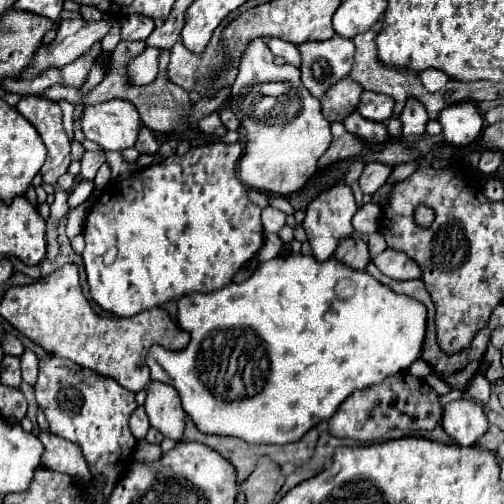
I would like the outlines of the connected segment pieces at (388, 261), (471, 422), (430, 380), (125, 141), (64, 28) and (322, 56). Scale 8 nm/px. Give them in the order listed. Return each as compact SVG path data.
M386 249L382 253L378 253L376 257L372 257L372 263L388 277L392 279L418 279L420 277L420 267L408 259L404 253L394 251L394 249Z
M474 399L452 401L444 407L442 427L462 447L476 445L478 439L488 431L488 419L480 403Z
M431 373L427 375L425 378L426 383L432 387L439 395L446 394L452 390L450 385L448 385L445 381L442 381L438 375L435 373Z
M124 99L90 105L82 117L86 139L100 145L104 151L124 151L134 147L140 127L136 107Z
M102 17L100 21L70 19L58 23L58 33L52 45L42 45L34 57L34 65L22 73L22 79L34 79L50 67L64 67L76 57L84 55L92 43L100 41L112 27L112 19Z
M334 35L332 39L320 41L320 43L302 43L298 47L298 51L300 51L300 59L302 59L302 63L300 63L302 83L314 97L322 97L330 85L344 79L350 73L352 63L354 63L354 43L352 43L352 39L346 39L340 35Z

